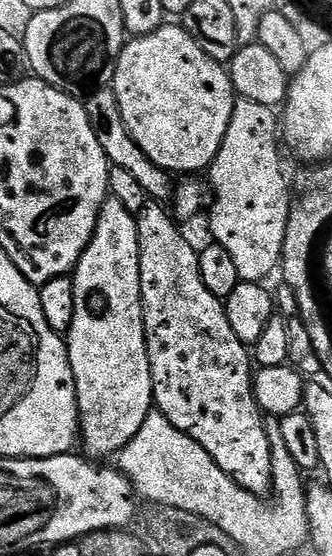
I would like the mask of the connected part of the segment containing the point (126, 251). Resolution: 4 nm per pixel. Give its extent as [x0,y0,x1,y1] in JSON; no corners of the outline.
[66,197,154,457]

